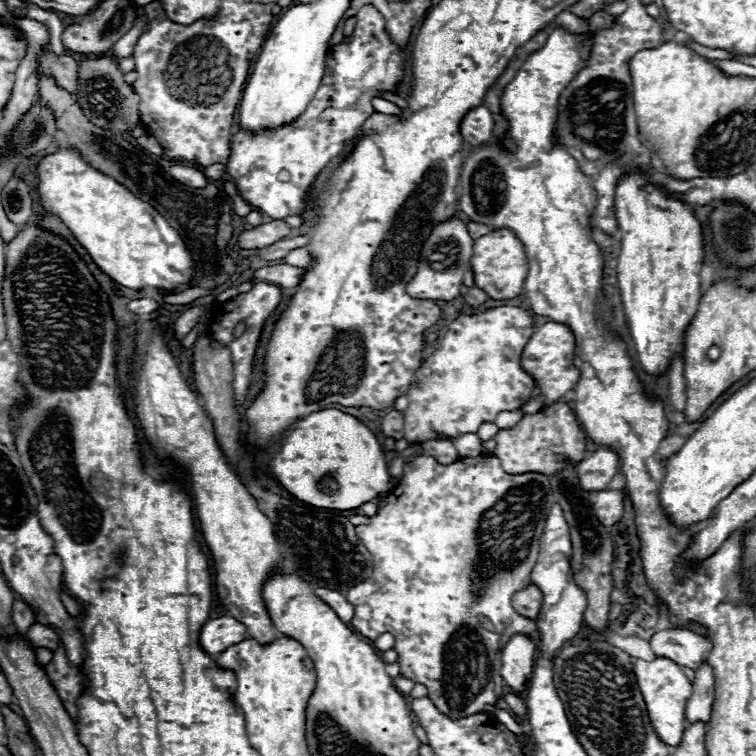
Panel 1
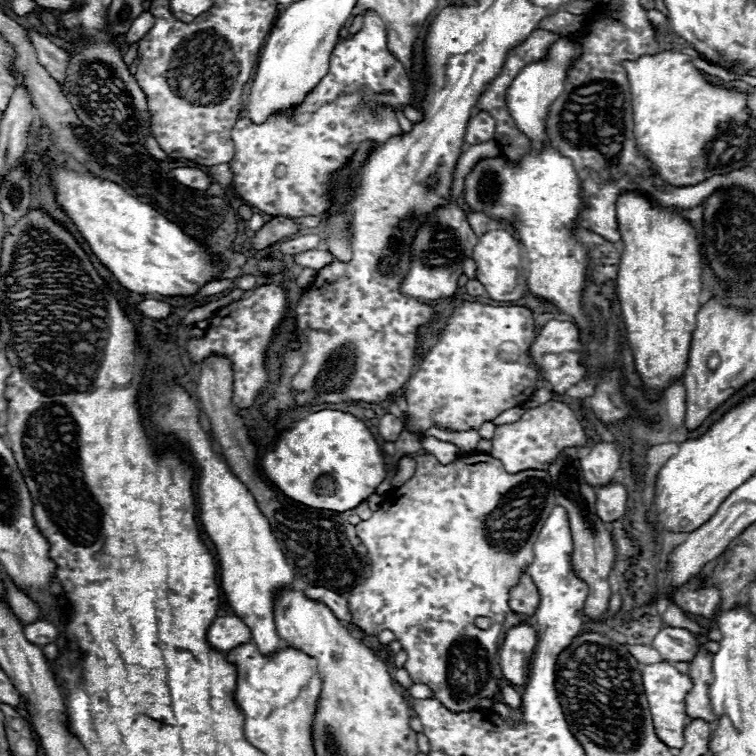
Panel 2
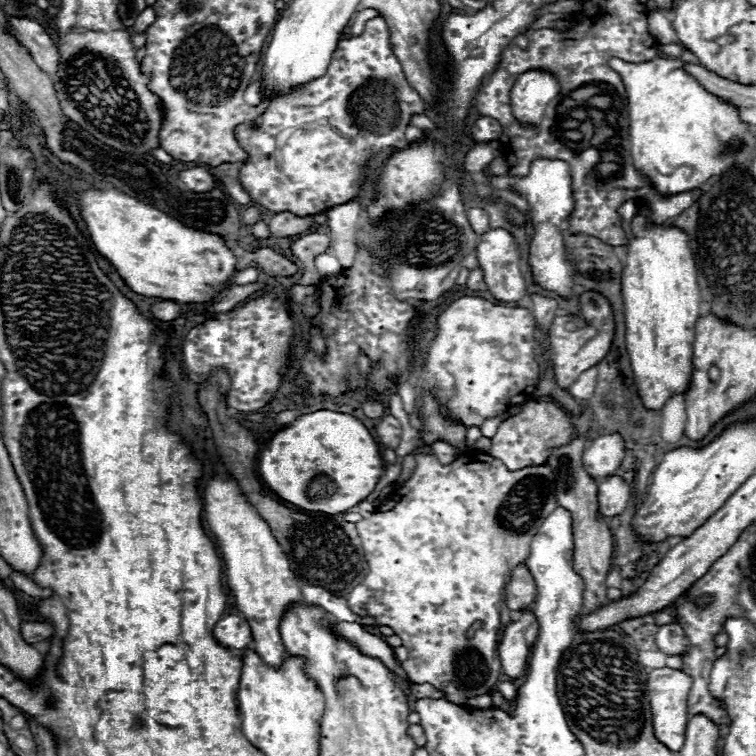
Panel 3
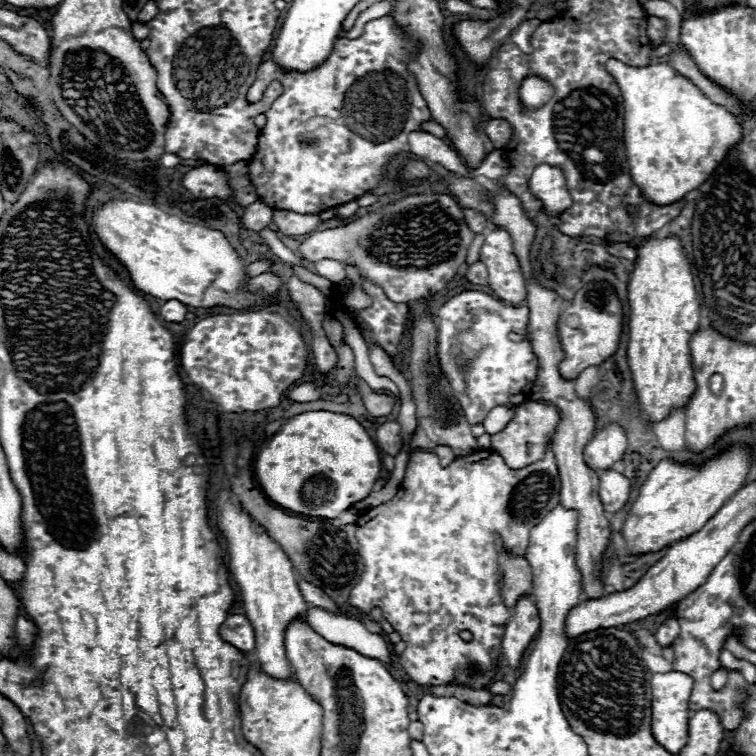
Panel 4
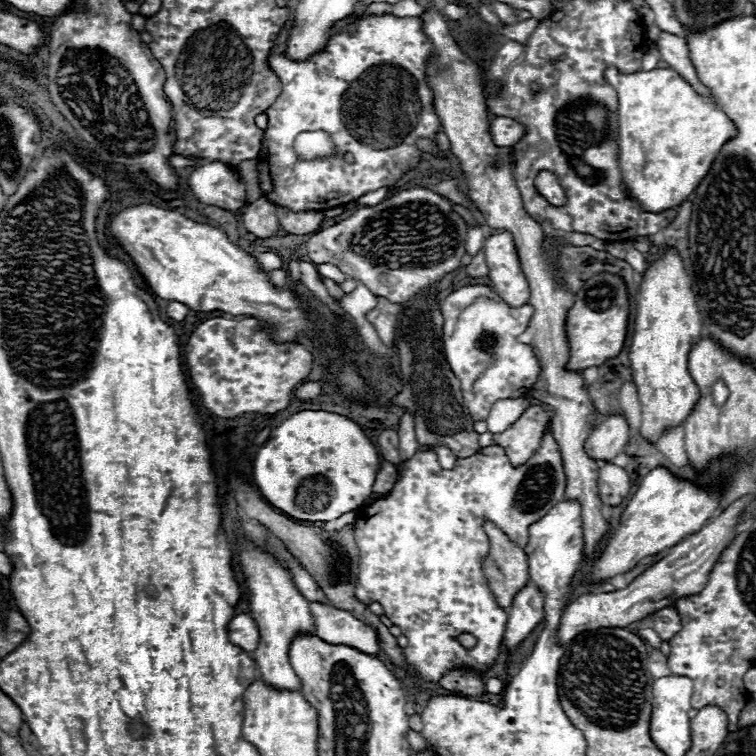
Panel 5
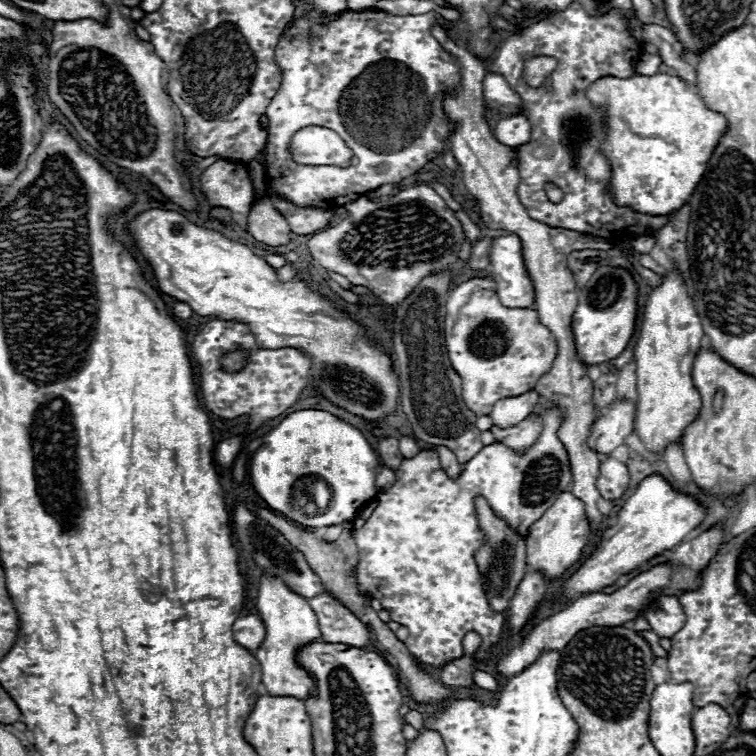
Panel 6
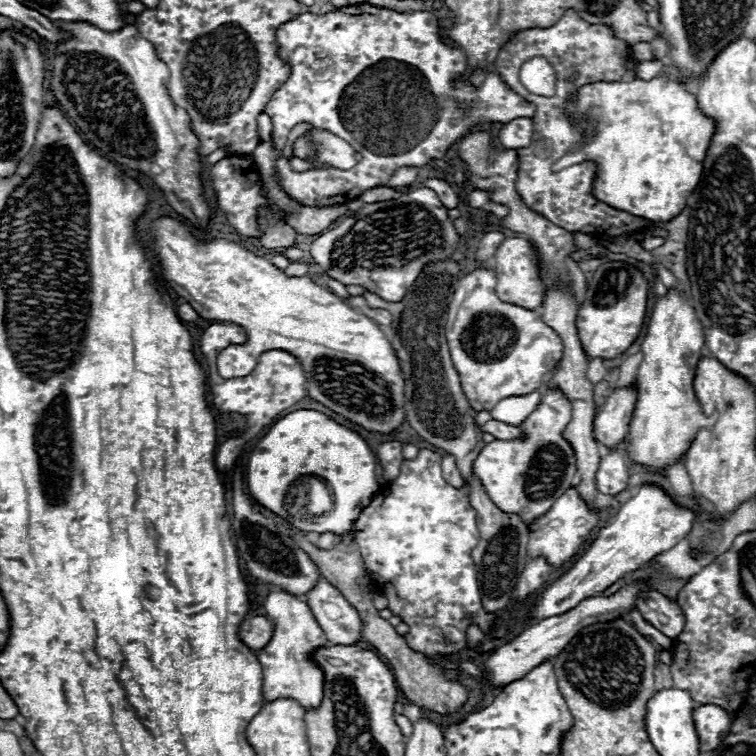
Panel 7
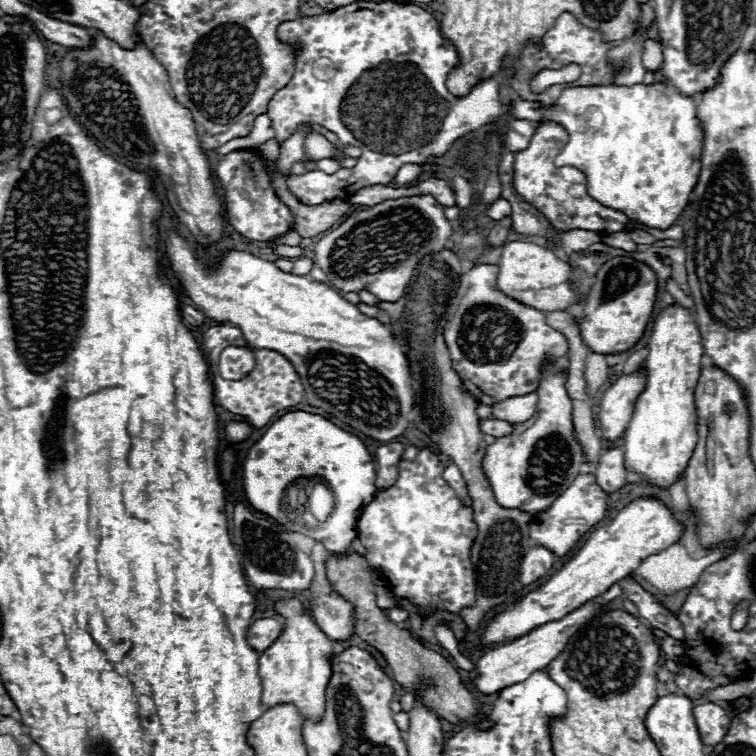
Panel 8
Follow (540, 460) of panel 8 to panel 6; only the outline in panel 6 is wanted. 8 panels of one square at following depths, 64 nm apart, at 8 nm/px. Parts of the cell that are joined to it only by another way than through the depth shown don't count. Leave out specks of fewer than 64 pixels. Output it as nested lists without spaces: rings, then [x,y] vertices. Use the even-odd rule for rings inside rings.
[[[548,408],[542,414],[542,432],[536,438],[534,446],[530,446],[524,454],[514,452],[512,448],[494,442],[484,446],[462,470],[458,480],[450,480],[440,466],[438,452],[422,450],[414,458],[402,460],[396,482],[390,490],[378,492],[374,500],[358,514],[354,520],[354,540],[360,552],[358,564],[358,590],[368,594],[370,598],[378,598],[384,608],[388,608],[390,618],[408,628],[406,648],[418,662],[438,668],[444,662],[452,662],[464,656],[462,638],[466,632],[476,630],[482,636],[482,646],[474,654],[476,660],[486,660],[490,656],[490,648],[498,642],[504,614],[492,610],[488,606],[480,572],[474,562],[474,550],[478,550],[484,542],[484,534],[478,532],[478,516],[472,498],[484,496],[494,512],[510,522],[522,536],[528,534],[528,528],[544,516],[544,512],[556,502],[556,498],[570,490],[572,474],[570,462],[566,462],[566,448],[556,436],[558,426],[562,424],[562,412],[558,408]]]

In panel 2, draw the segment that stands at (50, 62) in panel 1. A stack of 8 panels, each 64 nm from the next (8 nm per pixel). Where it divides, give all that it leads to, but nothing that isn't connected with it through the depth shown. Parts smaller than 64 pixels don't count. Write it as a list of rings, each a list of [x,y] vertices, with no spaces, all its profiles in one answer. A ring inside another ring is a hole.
[[[28,28],[28,38],[36,50],[38,62],[48,70],[48,74],[52,78],[56,78],[62,84],[64,76],[66,76],[64,72],[68,68],[68,54],[62,48],[58,48],[56,44],[52,44],[50,38],[36,28]]]

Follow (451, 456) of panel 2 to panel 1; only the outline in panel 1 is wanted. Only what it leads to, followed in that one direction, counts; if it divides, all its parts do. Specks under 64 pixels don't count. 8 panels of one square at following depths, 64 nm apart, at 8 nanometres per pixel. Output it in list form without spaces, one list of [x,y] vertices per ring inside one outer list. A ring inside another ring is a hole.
[[[426,440],[424,444],[422,444],[422,448],[424,448],[424,454],[426,456],[432,456],[432,458],[436,458],[440,464],[452,464],[452,462],[456,462],[456,460],[460,460],[460,454],[458,454],[458,450],[454,448],[454,444],[452,442],[448,442],[448,440]]]

